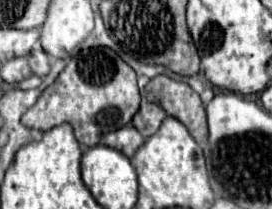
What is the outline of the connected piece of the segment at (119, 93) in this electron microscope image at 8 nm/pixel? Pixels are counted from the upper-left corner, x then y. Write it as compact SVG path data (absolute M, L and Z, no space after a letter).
M93 47L71 57L55 83L51 83L41 93L37 103L21 117L21 123L39 131L69 123L83 147L95 147L105 133L131 123L133 115L139 109L139 101L141 97L135 71L115 51L107 47Z

